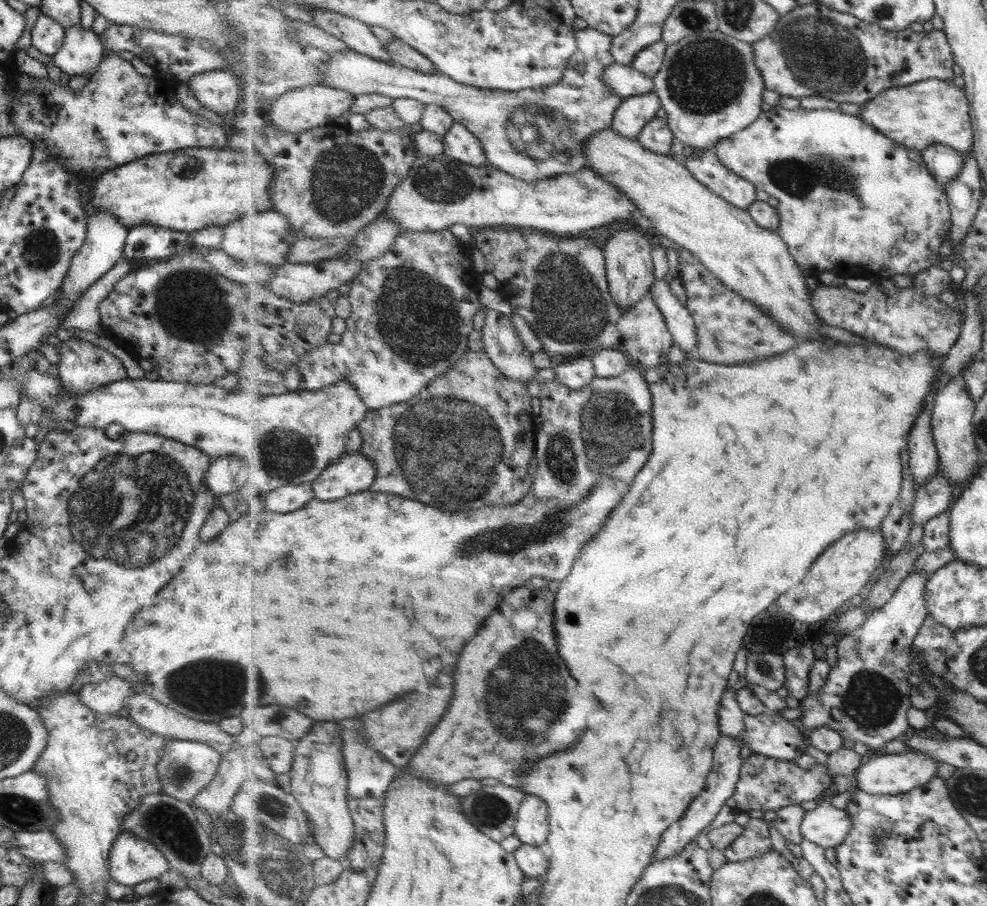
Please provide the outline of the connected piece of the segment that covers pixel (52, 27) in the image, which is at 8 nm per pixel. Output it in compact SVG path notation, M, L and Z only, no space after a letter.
M39 14L31 29L31 46L41 54L53 56L64 40L64 29L51 18Z

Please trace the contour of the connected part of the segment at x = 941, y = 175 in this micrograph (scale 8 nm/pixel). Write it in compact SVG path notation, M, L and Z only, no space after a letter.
M936 144L922 151L929 170L938 183L944 186L952 185L964 169L962 152L955 150L952 146Z

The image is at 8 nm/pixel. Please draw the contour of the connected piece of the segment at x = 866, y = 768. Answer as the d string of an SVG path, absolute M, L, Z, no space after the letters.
M917 749L906 753L889 754L880 752L861 765L856 772L857 786L869 794L905 794L925 785L937 774L937 760Z

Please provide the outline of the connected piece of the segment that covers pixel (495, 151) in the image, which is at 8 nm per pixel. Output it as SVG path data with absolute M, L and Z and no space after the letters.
M586 27L576 30L578 49L560 82L543 89L511 92L480 89L457 82L439 71L425 74L391 62L381 62L349 50L330 54L324 69L325 84L351 94L380 94L391 98L415 98L441 106L452 118L464 123L484 143L488 164L525 182L537 182L557 174L573 174L588 166L586 142L600 130L612 126L623 99L605 82L606 68L615 62L613 37Z

